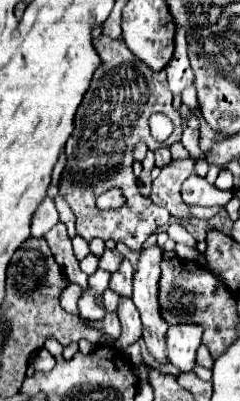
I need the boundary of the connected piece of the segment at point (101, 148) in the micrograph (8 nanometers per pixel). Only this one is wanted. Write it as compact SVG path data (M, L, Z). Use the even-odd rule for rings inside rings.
M101 35L93 39L93 47L101 57L101 65L95 71L91 85L75 113L75 127L65 145L67 165L61 173L59 195L63 195L63 199L71 207L77 219L77 235L81 235L85 241L91 241L95 237L103 241L113 239L117 243L125 243L133 251L139 251L151 233L169 223L171 215L165 209L157 207L151 199L139 195L137 177L133 175L133 149L137 141L145 141L149 149L161 147L161 143L157 143L149 135L147 121L151 113L161 111L175 125L171 137L163 143L165 147L171 147L181 139L183 119L173 107L173 95L167 87L165 71L151 71L127 49L121 39ZM111 187L121 189L125 203L119 209L97 209L95 199Z

